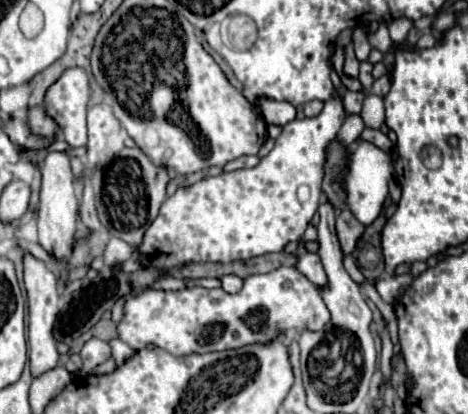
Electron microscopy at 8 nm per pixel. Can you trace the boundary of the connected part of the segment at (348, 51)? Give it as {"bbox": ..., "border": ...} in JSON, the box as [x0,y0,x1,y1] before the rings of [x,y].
{"bbox":[343,45,359,77],"border":[[[351,45],[345,47],[345,65],[343,65],[343,73],[345,73],[347,77],[357,77],[357,73],[359,73],[359,61],[355,59]]]}

